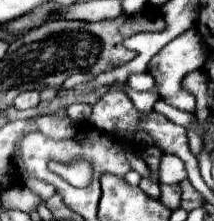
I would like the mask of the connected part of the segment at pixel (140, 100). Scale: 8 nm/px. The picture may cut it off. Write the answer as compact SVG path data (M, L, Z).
M126 85L126 95L132 99L132 103L134 103L134 107L138 109L138 113L144 117L144 115L148 115L150 111L152 111L152 107L154 107L154 103L160 99L160 95L158 95L158 89L154 87L154 91L150 91L150 93L138 93L138 91L134 91L134 89L130 89L128 85Z

